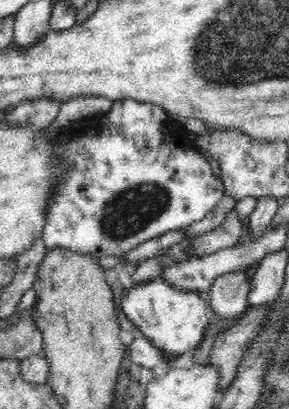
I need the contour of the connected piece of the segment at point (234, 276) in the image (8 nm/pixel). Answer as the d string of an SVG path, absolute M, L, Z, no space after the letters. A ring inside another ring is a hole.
M245 271L222 274L210 287L210 307L222 320L237 320L250 307L248 293L251 281Z

